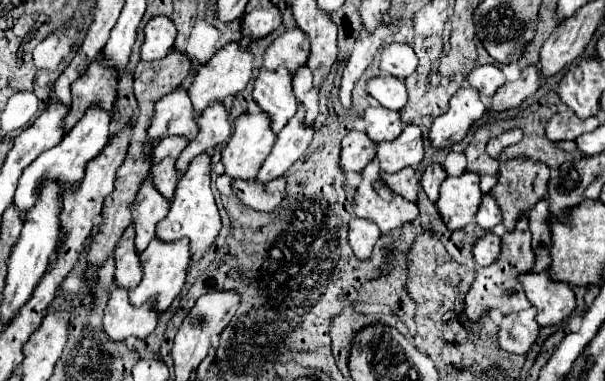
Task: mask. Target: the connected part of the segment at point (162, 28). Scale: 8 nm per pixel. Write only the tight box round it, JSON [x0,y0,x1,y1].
[141,16,175,60]

